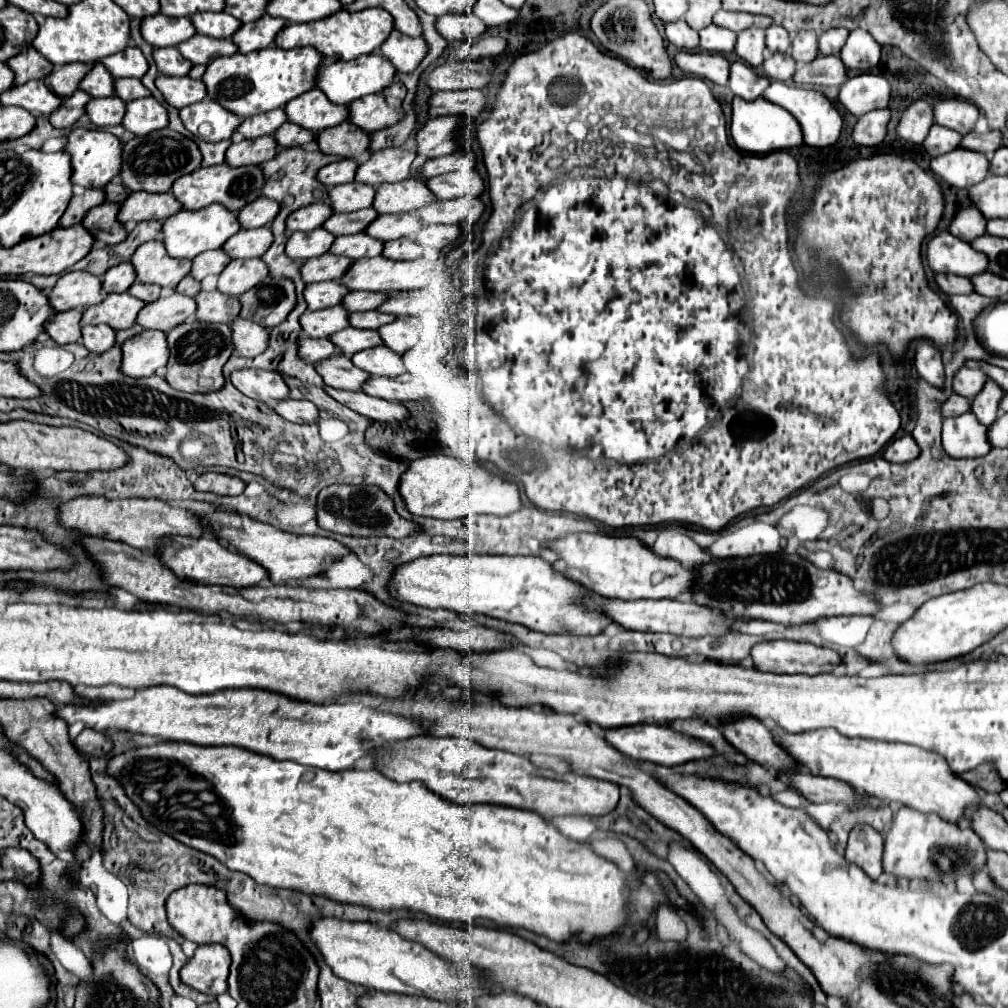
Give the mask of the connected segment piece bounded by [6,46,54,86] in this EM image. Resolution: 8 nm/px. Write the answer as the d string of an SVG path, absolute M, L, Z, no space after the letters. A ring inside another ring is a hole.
M32 46L24 48L20 54L10 58L6 64L14 72L14 84L16 86L20 86L20 84L24 84L24 82L28 82L32 78L38 78L38 80L46 78L52 72L52 68L54 68Z

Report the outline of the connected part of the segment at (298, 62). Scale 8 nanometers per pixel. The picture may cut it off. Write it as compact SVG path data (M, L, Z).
M268 46L250 54L232 54L212 60L206 66L202 82L206 86L206 96L232 114L240 118L248 118L254 114L262 114L274 108L282 108L288 100L300 96L306 90L314 88L316 68L322 56L314 48L292 48L282 50Z

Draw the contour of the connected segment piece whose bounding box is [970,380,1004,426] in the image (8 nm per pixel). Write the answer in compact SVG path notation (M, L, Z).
M988 380L982 390L972 398L972 414L978 418L980 424L984 426L990 426L994 420L996 420L996 414L998 414L998 400L1000 400L1000 394L1004 394L1000 390L1000 386L996 386L996 382Z

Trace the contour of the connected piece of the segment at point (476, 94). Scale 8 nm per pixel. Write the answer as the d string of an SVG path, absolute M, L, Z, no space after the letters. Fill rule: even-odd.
M460 88L454 92L436 92L432 94L432 98L428 100L428 116L436 118L436 116L446 116L446 114L468 114L472 118L476 118L480 114L480 110L486 106L486 94L482 90L465 90L473 88Z

